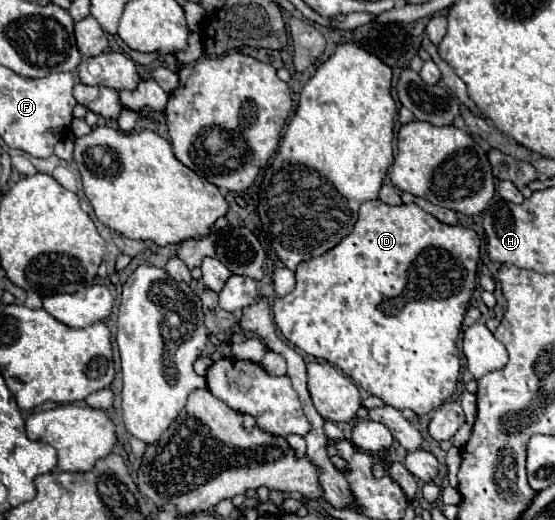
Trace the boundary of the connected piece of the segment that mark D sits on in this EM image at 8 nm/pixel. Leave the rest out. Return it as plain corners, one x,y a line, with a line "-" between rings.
367,200
361,204
359,210
359,220
353,228
353,232
349,236
345,236
337,246
333,246
331,250
327,250
323,256
311,258
307,262
301,262
295,270
295,278
297,278
297,286
291,294
277,298
273,304
273,314
275,314
275,322
281,330
281,334
299,350
315,356
315,358
323,358
335,366
339,366
359,388
369,390
369,394
377,396
383,400
383,404
389,404
397,410
405,410
411,408
415,414
429,414
433,410
437,410
445,400
451,398
451,394
457,388
457,378
459,378
459,348
457,348
457,340
461,336
461,324
465,318
465,312
469,308
473,290
475,290
475,272
477,272
477,262
479,262
479,238
477,232
471,228
465,228
461,224
457,226
447,226
443,222
439,222
437,218
433,218
431,214
427,214
425,210
421,210
417,204
401,204
401,206
391,206
385,204
381,200

